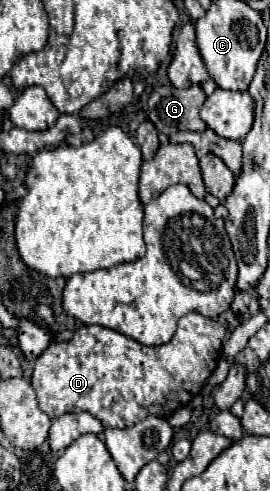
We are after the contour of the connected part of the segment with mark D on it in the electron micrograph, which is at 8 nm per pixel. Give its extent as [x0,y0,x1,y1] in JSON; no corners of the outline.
[32,313,226,427]

